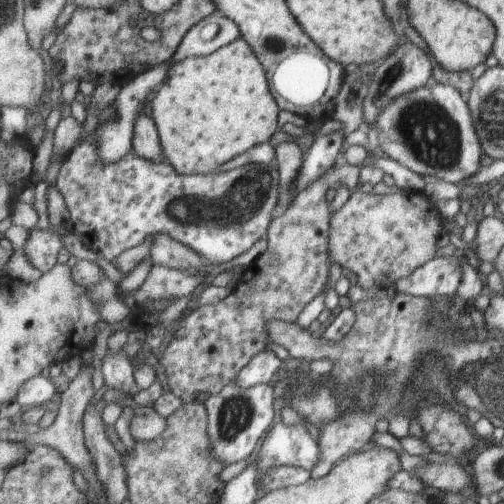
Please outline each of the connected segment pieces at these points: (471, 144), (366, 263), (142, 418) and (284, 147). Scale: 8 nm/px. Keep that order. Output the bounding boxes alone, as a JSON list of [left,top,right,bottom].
[[371,82,483,188],[332,187,444,292],[121,397,169,442],[277,142,305,211]]

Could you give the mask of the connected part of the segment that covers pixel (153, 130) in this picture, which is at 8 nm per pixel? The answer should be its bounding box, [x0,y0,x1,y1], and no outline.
[135,114,166,162]

